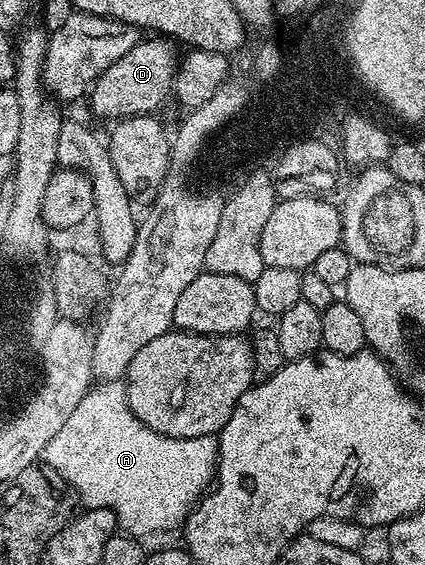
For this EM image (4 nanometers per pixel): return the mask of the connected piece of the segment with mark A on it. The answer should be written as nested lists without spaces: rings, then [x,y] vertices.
[[[105,380],[92,387],[76,407],[58,435],[46,443],[43,464],[54,467],[77,498],[85,501],[88,509],[110,509],[116,515],[116,524],[123,532],[141,539],[147,533],[179,530],[188,520],[192,506],[204,496],[213,484],[220,459],[220,446],[215,436],[167,437],[143,425],[130,411],[128,390],[120,381]]]

